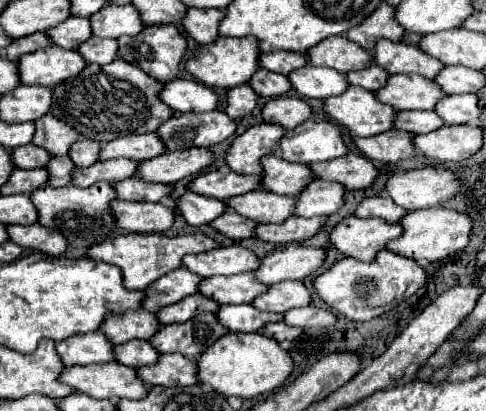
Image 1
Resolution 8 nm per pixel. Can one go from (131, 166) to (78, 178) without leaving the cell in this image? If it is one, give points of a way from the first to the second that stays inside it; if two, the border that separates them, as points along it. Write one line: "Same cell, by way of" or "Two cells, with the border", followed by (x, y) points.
Same cell, by way of (79, 179)

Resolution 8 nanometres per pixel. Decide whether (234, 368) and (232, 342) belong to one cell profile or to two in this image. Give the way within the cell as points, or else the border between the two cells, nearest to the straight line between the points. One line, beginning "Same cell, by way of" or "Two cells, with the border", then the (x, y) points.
Same cell, by way of (239, 365)

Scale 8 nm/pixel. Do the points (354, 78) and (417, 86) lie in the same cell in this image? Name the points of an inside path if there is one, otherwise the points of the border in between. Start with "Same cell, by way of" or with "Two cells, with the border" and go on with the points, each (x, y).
Two cells, with the border (376, 92), (379, 89), (385, 87), (390, 75)

